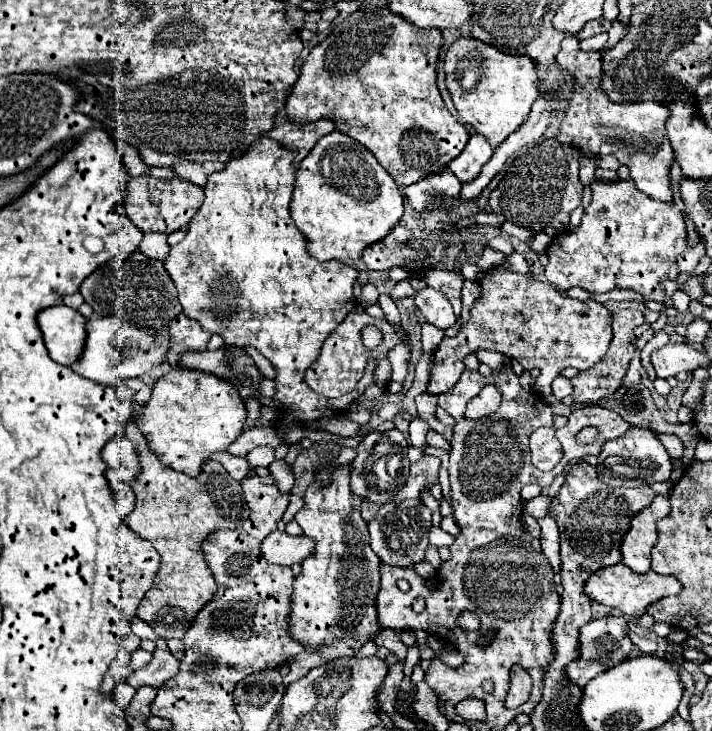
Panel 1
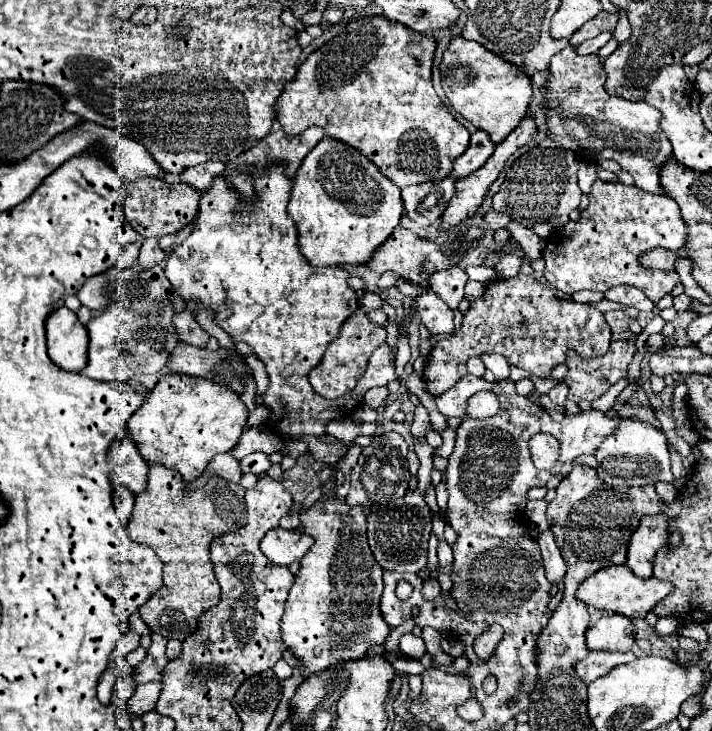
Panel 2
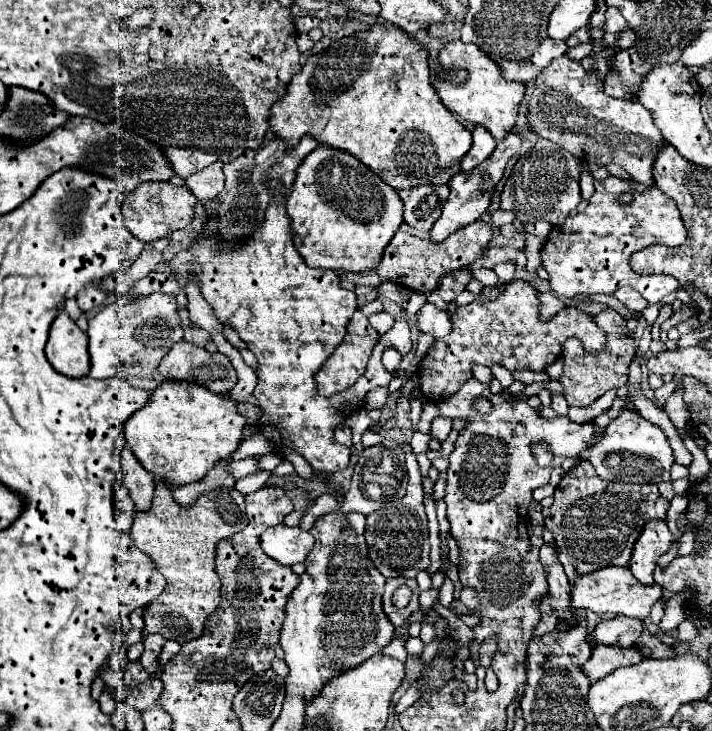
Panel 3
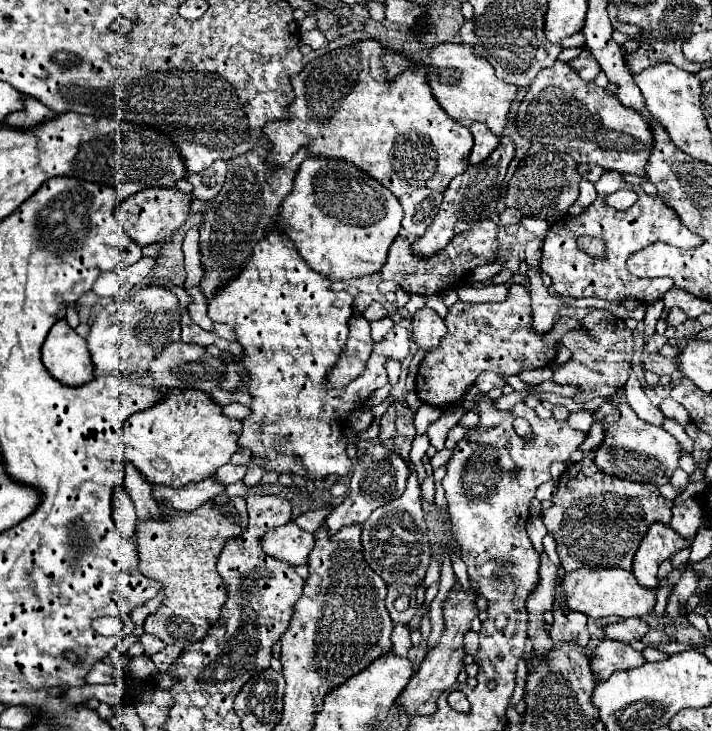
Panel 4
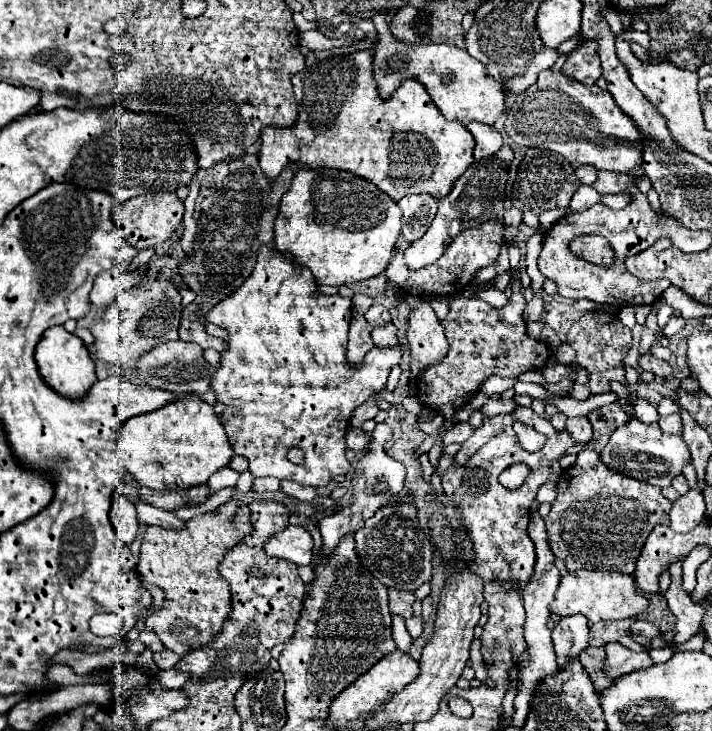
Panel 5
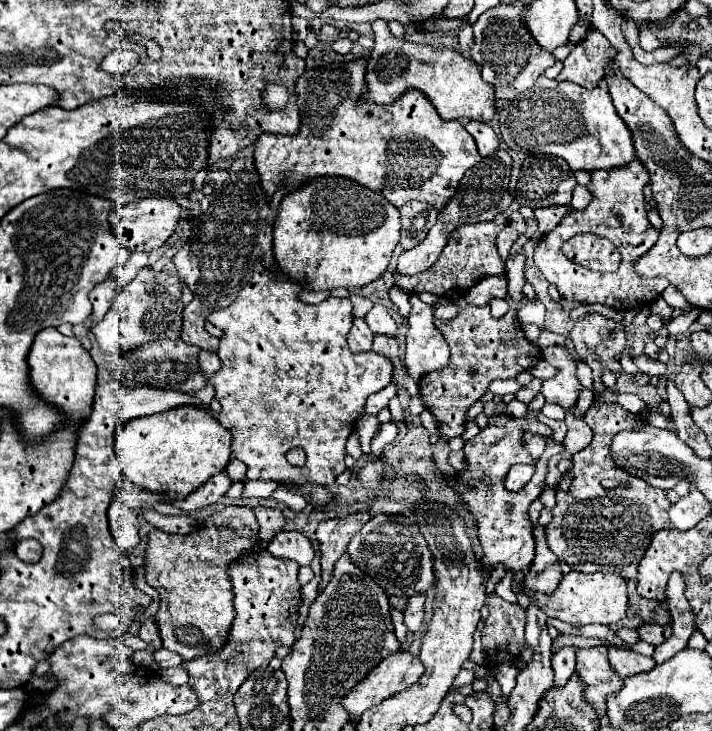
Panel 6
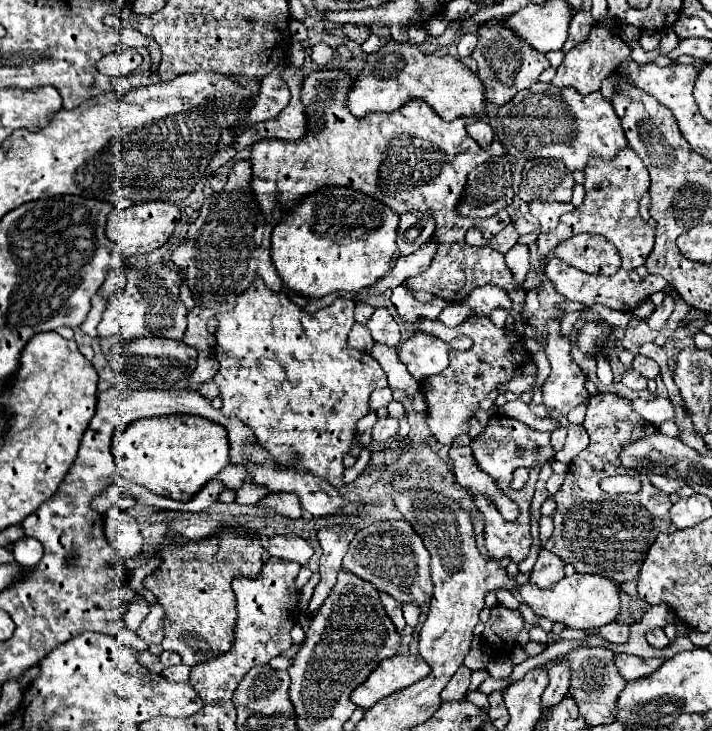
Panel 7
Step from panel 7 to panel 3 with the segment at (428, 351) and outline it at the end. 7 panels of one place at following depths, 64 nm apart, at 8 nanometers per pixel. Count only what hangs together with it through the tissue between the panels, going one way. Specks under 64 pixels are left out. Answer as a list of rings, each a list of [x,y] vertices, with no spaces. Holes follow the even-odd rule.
[[[428,302],[416,314],[416,322],[418,322],[418,330],[422,334],[430,334],[432,338],[442,338],[452,330],[450,314],[438,310],[436,306],[432,306]]]

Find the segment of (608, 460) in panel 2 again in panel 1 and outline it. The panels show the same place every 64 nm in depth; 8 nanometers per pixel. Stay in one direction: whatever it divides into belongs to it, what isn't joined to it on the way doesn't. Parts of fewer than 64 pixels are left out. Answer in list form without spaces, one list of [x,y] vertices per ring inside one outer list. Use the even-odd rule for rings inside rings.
[[[630,426],[624,436],[616,438],[616,440],[608,440],[602,446],[602,452],[598,454],[596,472],[598,472],[600,480],[608,486],[636,488],[636,486],[654,484],[654,482],[668,482],[670,474],[672,474],[672,462],[654,430]]]

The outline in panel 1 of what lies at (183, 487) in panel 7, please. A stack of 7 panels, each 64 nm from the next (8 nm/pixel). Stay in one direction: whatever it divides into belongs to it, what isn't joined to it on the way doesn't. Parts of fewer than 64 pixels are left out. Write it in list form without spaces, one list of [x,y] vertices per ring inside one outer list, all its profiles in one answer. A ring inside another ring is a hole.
[[[172,368],[172,372],[168,372],[156,380],[156,384],[152,388],[152,398],[146,402],[142,412],[136,416],[134,424],[146,438],[150,452],[156,454],[162,464],[166,464],[168,468],[178,470],[186,476],[196,478],[202,472],[202,464],[214,452],[226,452],[228,446],[242,434],[242,430],[246,426],[246,406],[230,382],[220,380],[206,372]]]

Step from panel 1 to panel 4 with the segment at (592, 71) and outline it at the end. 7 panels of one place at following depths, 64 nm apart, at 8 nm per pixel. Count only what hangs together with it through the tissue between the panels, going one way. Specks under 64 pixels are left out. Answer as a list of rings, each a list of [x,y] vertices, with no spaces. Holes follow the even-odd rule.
[[[560,60],[536,76],[516,108],[516,130],[522,138],[552,144],[556,150],[568,152],[576,164],[598,164],[604,170],[636,176],[646,174],[644,166],[652,148],[652,130],[646,126],[638,112],[624,108],[594,82],[586,84]]]

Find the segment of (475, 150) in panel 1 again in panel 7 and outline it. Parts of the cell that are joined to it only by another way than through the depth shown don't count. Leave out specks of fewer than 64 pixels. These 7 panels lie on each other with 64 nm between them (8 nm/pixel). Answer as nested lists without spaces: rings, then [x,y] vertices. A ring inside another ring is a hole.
[[[482,120],[470,122],[470,124],[466,124],[466,130],[482,148],[486,148],[494,140],[494,132],[492,132],[492,126],[488,122],[482,122]]]

